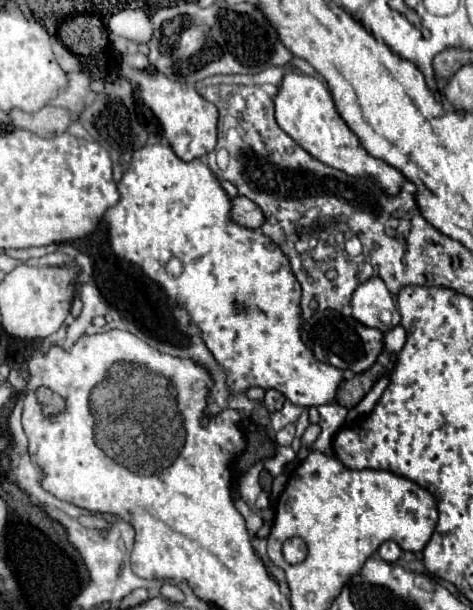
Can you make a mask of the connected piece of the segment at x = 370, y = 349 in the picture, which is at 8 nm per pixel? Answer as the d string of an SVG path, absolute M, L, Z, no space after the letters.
M317 310L309 320L301 324L301 338L311 348L319 362L331 364L339 370L353 370L355 374L365 372L383 350L383 332L377 328L363 326L355 318L345 318L337 310Z

